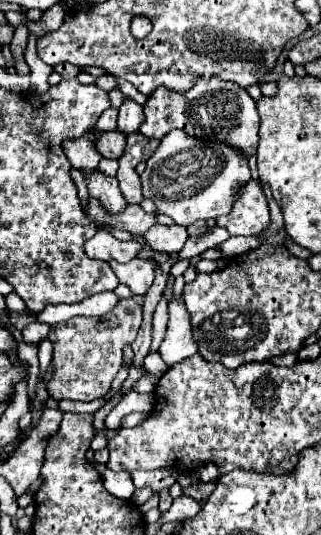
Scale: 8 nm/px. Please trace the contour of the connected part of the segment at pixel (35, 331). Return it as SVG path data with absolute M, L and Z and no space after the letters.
M31 322L27 328L23 328L23 340L27 344L39 344L47 334L49 334L51 326L45 322Z

